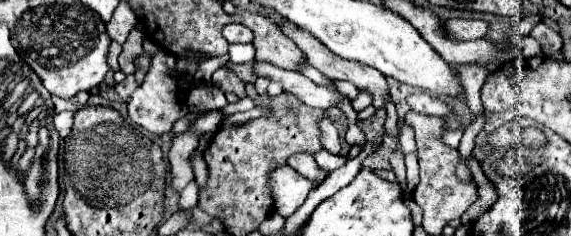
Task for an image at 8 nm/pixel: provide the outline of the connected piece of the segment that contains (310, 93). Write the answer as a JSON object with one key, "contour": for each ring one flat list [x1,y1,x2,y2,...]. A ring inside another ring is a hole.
{"contour":[[256,63,254,67,256,67,258,75,270,77,270,81,282,81,284,91,294,93,302,103,306,103,310,107,330,109,330,107,338,107,338,103,342,99,348,99,346,95,342,95,342,93,338,93,334,89,316,85,314,81,306,79,304,75,300,75,296,71,286,71,286,69,274,67,270,63]]}

